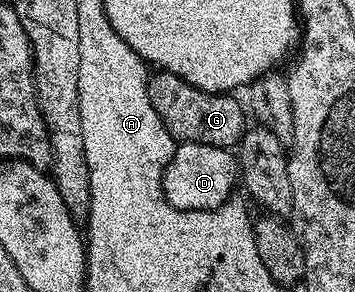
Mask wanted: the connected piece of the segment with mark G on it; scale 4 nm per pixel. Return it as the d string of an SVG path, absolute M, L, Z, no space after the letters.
M155 71L148 84L148 98L152 110L160 114L160 122L175 141L233 149L248 127L248 116L241 99L234 94L205 92L171 72Z

